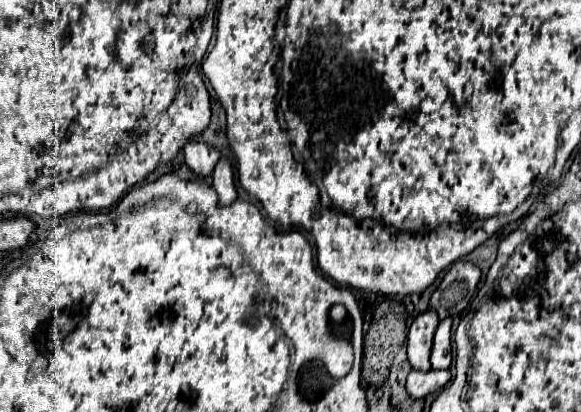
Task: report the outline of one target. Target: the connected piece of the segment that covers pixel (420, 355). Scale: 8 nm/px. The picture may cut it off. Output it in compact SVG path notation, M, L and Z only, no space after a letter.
M427 309L413 321L407 337L407 359L411 363L411 369L425 371L425 373L431 371L429 355L431 355L431 343L437 323L439 319L433 309Z

